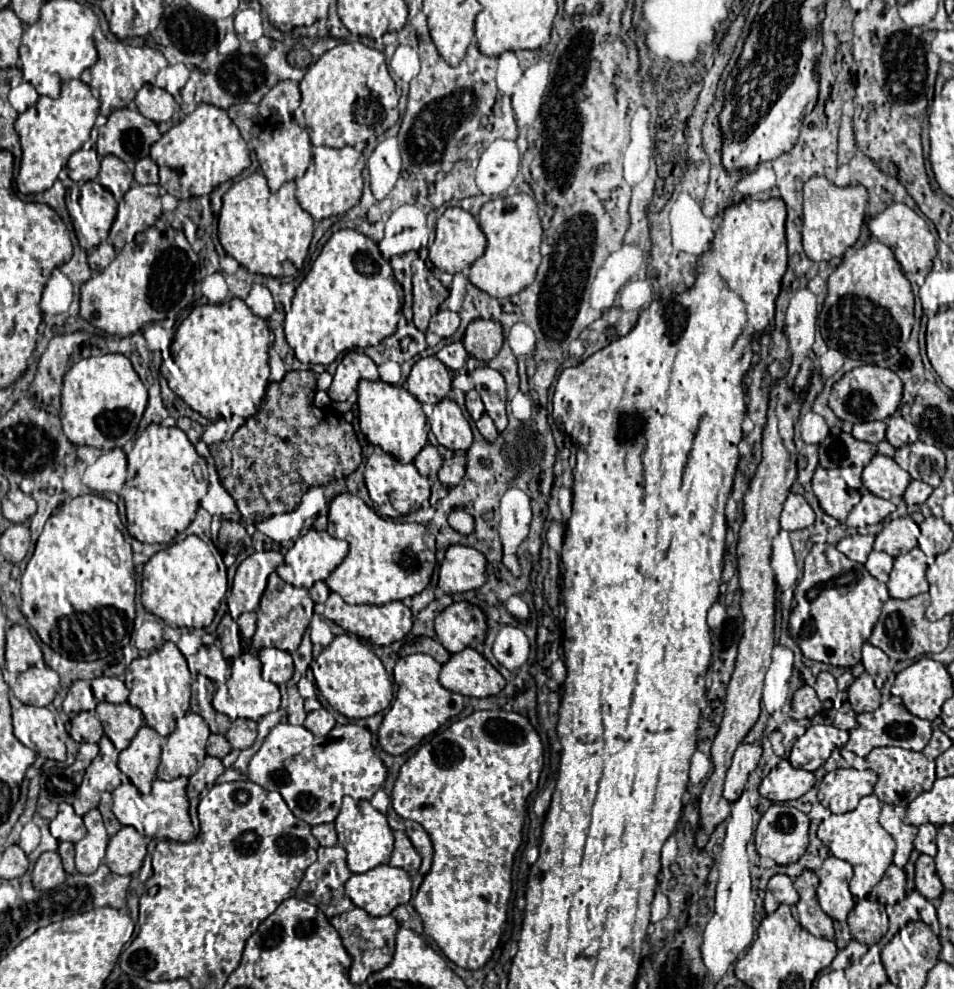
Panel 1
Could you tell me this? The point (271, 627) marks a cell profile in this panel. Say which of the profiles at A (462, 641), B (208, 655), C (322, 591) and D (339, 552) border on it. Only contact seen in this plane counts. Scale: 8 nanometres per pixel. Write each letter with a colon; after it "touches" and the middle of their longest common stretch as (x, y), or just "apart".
A: apart
B: apart
C: touches (311, 597)
D: touches (283, 579)

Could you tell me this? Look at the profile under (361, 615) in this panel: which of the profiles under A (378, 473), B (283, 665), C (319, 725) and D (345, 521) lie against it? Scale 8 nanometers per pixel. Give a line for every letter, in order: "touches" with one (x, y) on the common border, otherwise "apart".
A: apart
B: apart
C: apart
D: touches (364, 603)

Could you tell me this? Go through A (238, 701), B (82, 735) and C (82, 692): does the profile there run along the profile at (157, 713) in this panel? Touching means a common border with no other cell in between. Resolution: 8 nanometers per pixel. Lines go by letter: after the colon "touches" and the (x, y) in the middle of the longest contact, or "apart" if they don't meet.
A: apart
B: apart
C: apart

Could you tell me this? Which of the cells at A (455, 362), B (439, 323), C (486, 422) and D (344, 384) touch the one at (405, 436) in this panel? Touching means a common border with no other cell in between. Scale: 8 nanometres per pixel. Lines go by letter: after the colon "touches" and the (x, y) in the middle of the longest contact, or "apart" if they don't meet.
A: apart
B: apart
C: apart
D: touches (365, 379)

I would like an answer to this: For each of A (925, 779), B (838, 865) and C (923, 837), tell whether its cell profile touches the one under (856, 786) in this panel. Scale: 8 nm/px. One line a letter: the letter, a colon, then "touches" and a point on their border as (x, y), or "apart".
A: touches (869, 769)
B: apart
C: apart

